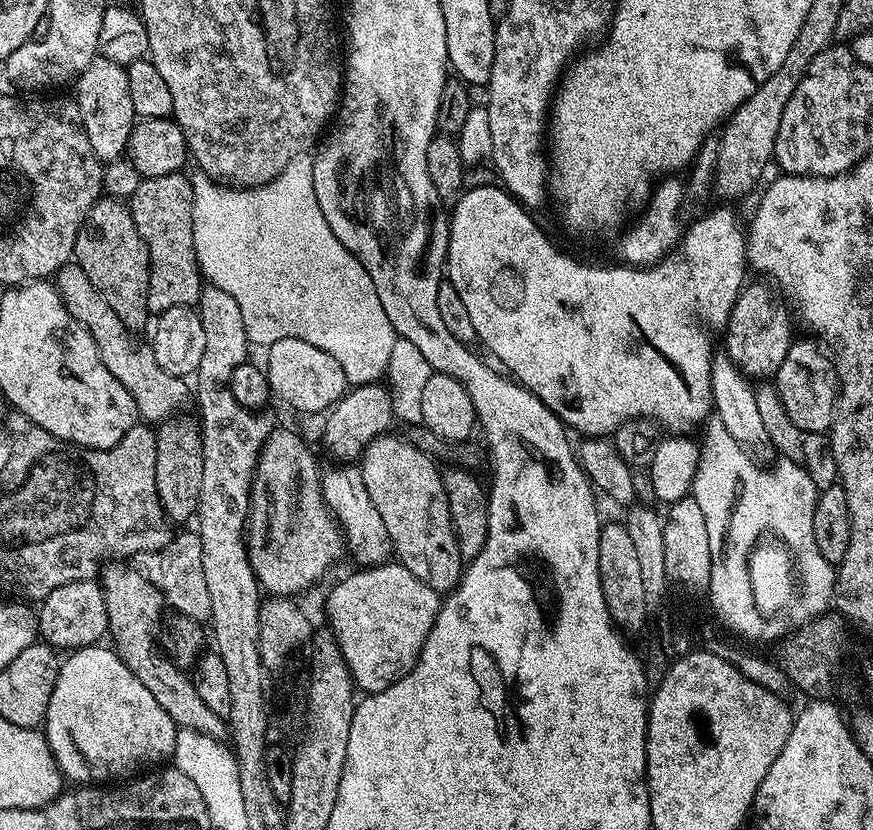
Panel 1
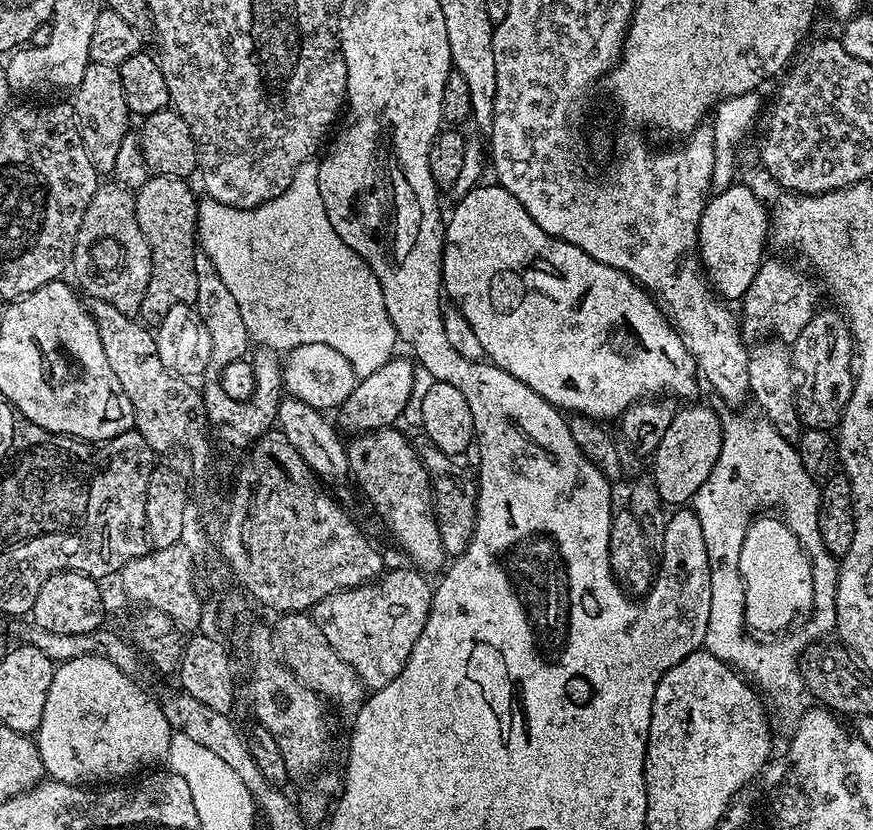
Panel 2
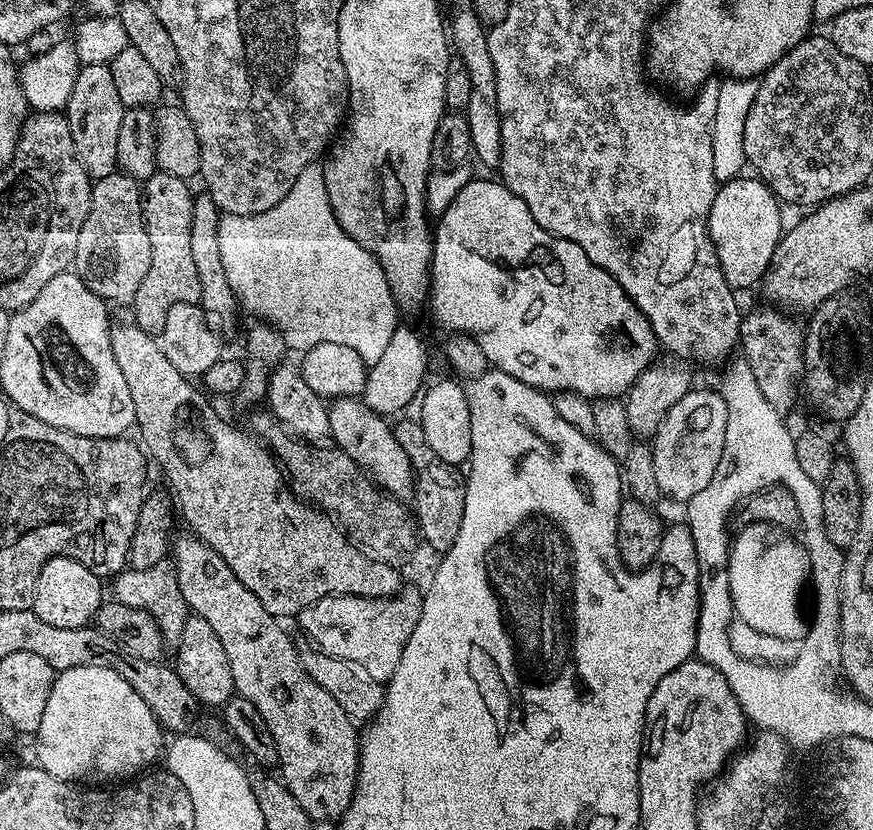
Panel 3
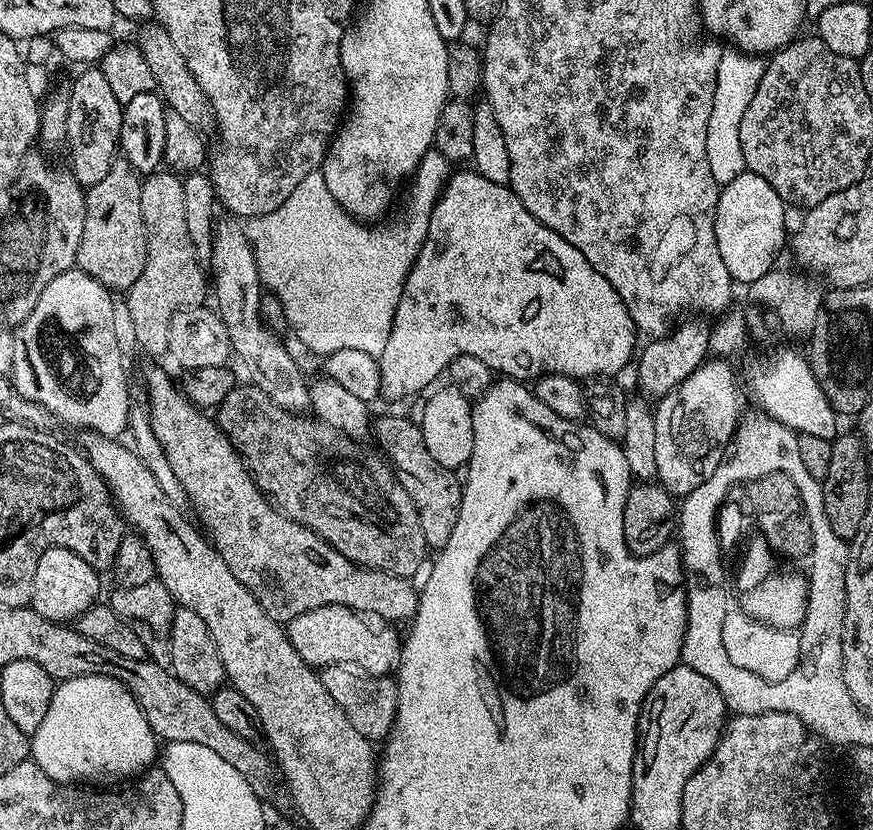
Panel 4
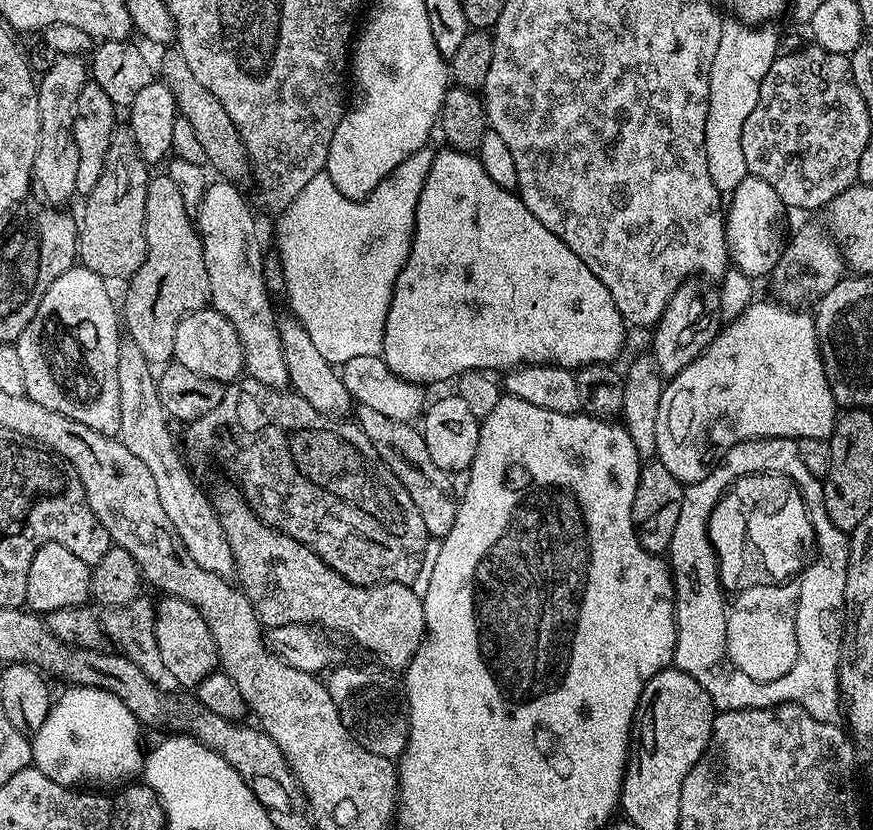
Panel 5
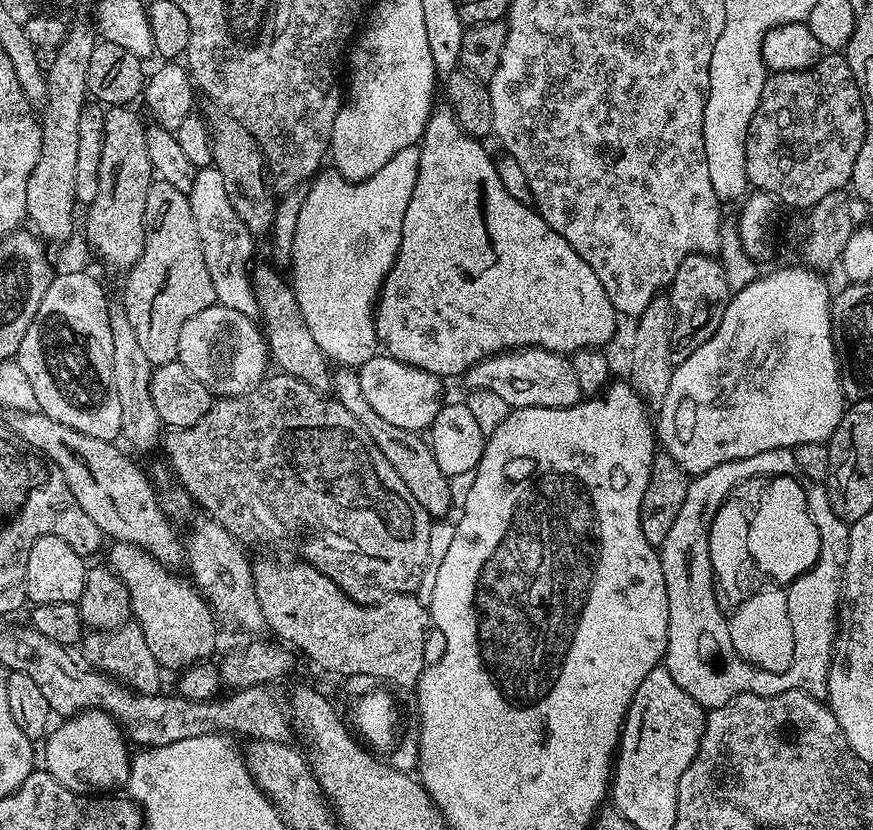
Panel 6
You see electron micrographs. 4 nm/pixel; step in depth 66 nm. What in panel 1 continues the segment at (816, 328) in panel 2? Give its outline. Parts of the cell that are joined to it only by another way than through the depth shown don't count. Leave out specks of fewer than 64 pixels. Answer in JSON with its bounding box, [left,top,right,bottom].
[774,339,836,433]

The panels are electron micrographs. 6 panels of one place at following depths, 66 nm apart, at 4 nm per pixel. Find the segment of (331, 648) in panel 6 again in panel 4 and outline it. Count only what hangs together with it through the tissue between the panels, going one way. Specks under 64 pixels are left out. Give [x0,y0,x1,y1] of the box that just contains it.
[144,368,418,622]

